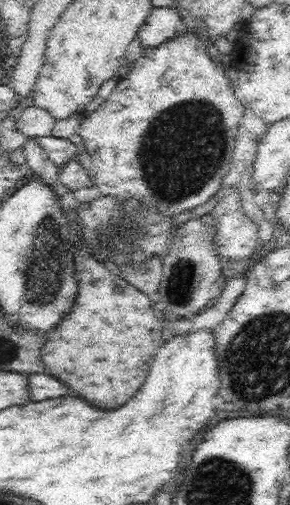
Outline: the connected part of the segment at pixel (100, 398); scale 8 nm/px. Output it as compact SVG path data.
M74 254L73 263L74 278L78 282L76 298L66 318L62 318L58 326L48 330L46 342L40 350L42 362L46 372L66 382L74 392L88 398L94 406L116 408L128 402L128 398L132 398L132 394L136 394L136 390L144 384L150 362L160 346L158 342L162 342L160 322L154 316L154 306L148 294L138 292L132 284L128 286L127 281L124 286L114 286L116 275L110 273L102 263L92 260L88 255Z

